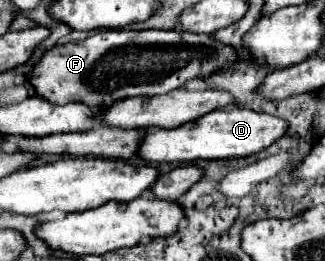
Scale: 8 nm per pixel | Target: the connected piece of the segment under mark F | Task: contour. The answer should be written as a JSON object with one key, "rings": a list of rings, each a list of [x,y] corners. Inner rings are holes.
{"rings":[[[100,30],[82,42],[56,44],[26,74],[36,96],[52,104],[82,102],[110,106],[130,96],[158,96],[180,88],[190,78],[206,78],[232,64],[236,52],[208,34],[180,30]]]}

